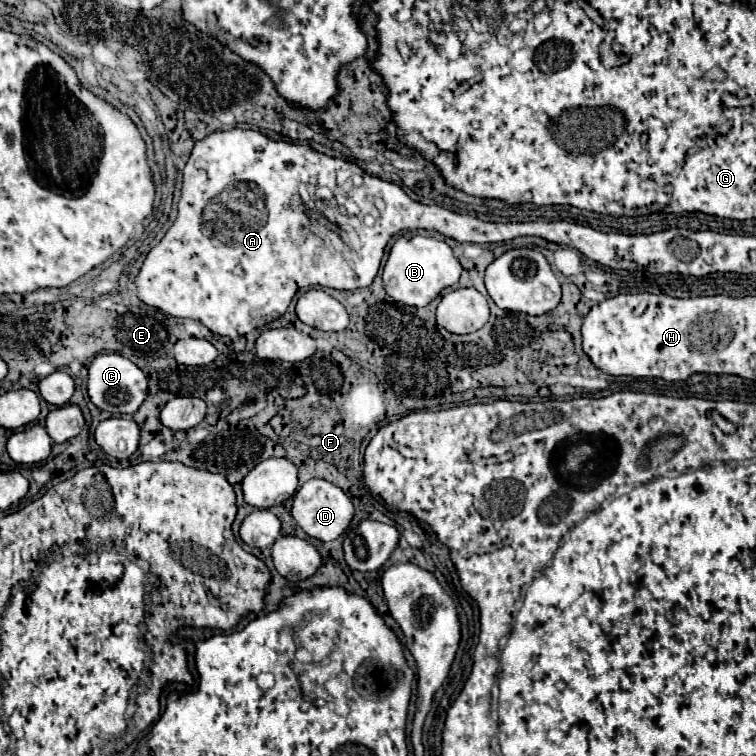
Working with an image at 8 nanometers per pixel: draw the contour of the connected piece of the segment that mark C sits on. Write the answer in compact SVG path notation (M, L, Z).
M99 354L89 366L89 398L91 402L111 414L133 414L149 394L149 380L139 366L121 354Z

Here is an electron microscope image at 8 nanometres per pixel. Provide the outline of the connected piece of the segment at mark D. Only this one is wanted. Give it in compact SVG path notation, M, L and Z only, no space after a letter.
M311 478L293 494L291 514L293 514L295 522L311 538L317 538L317 540L323 540L323 542L331 542L331 540L339 538L347 530L347 526L351 524L353 504L345 496L345 492L341 488L337 488L335 484L331 484L331 482L323 480L323 478Z

